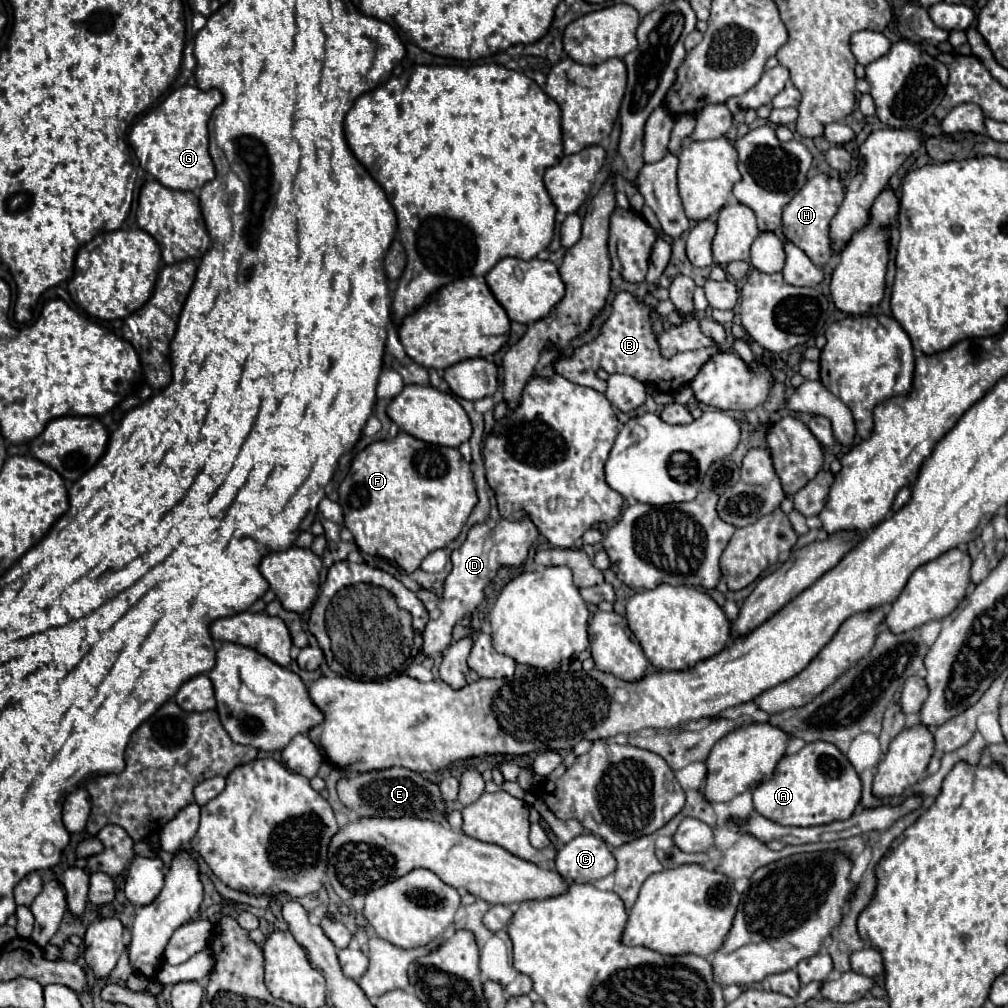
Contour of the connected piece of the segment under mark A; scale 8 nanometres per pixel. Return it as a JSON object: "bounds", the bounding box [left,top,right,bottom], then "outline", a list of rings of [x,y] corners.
{"bounds":[753,741,861,827],"outline":[[[825,741],[805,745],[799,753],[783,757],[769,781],[753,791],[753,805],[759,815],[779,823],[813,827],[849,819],[861,799],[861,779],[847,757]]]}

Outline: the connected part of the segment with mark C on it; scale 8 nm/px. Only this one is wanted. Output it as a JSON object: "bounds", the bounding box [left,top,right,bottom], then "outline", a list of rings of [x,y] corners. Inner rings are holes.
{"bounds":[555,833,615,883],"outline":[[[583,833],[565,843],[555,857],[557,873],[575,883],[595,883],[615,871],[615,861],[603,839],[593,833]]]}

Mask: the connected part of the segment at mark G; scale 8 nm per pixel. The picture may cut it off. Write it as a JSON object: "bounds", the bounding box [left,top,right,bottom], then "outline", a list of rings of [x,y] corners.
{"bounds":[128,87,221,191],"outline":[[[179,87],[177,91],[169,93],[157,107],[153,107],[147,115],[131,127],[128,141],[133,147],[140,166],[151,173],[161,185],[179,191],[195,191],[201,189],[207,181],[215,179],[213,159],[209,155],[209,133],[207,123],[213,109],[221,103],[221,93],[217,89],[201,91],[199,87]]]}

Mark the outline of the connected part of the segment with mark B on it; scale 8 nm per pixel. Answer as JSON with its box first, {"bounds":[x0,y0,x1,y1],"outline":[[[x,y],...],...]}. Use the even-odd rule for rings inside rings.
{"bounds":[553,291,719,395],"outline":[[[619,291],[611,301],[611,315],[601,325],[601,333],[591,343],[573,349],[571,357],[557,359],[553,365],[555,373],[563,375],[571,383],[595,389],[595,381],[597,381],[595,373],[597,373],[597,369],[605,369],[609,375],[613,375],[613,373],[631,375],[631,377],[639,379],[641,383],[655,387],[655,391],[659,391],[659,393],[671,393],[671,395],[677,393],[679,389],[675,389],[675,387],[685,387],[687,383],[691,383],[693,377],[699,373],[699,369],[713,355],[719,353],[719,347],[713,343],[711,347],[675,353],[671,359],[667,359],[659,351],[651,313],[653,313],[653,309],[649,305],[637,301],[635,295],[631,295],[629,291]]]}

